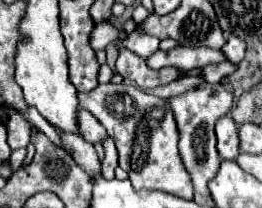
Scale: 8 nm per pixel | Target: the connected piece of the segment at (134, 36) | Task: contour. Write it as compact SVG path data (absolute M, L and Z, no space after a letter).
M136 28L125 39L117 41L117 49L129 49L129 51L137 53L139 57L149 57L159 49L159 39Z

